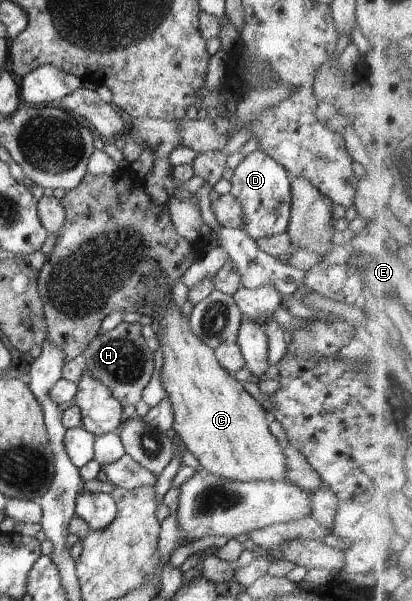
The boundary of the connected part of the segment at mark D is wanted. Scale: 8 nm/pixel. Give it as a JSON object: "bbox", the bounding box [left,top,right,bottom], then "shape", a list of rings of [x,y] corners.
{"bbox":[229,149,292,241],"shape":[[[259,149],[244,157],[243,161],[233,170],[229,193],[243,207],[243,224],[239,228],[254,241],[286,232],[292,209],[292,176],[288,170]]]}

